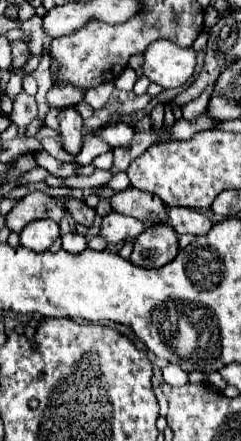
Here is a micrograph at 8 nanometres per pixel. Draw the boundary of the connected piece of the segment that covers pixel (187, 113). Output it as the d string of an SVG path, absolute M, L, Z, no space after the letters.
M215 83L207 87L207 89L205 89L205 91L201 94L199 98L183 106L183 109L181 109L181 111L182 116L185 119L191 120L206 110L209 99L211 97L211 93L213 92L213 87L215 87Z

